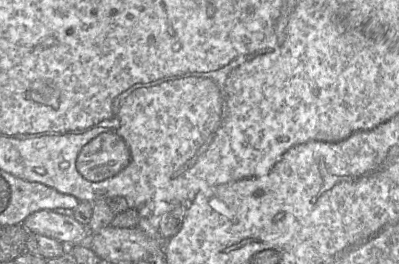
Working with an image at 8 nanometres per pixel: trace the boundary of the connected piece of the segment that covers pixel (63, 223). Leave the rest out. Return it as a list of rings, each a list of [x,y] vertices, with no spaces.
[[[43,209],[30,214],[22,224],[28,232],[56,239],[66,246],[88,245],[88,227],[73,216]]]

